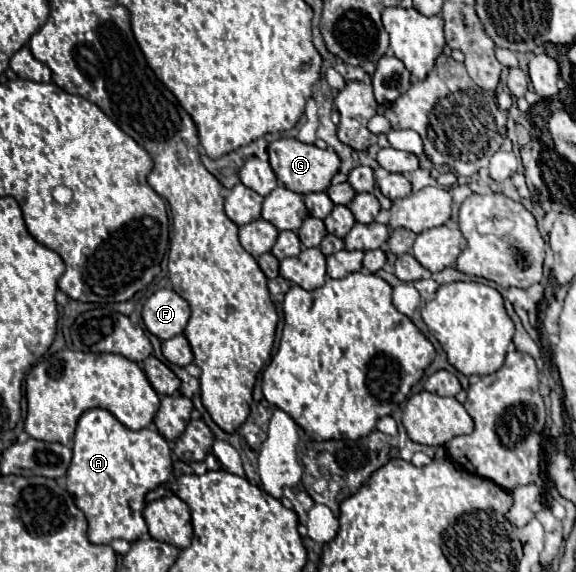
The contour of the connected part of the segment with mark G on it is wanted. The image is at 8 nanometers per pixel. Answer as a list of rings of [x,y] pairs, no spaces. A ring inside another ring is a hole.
[[[277,139],[273,143],[269,143],[267,147],[269,153],[269,163],[277,175],[277,179],[289,187],[295,193],[307,195],[313,191],[325,191],[333,179],[333,175],[339,171],[339,157],[335,151],[331,149],[319,149],[315,145],[307,145],[301,143],[297,139]]]

